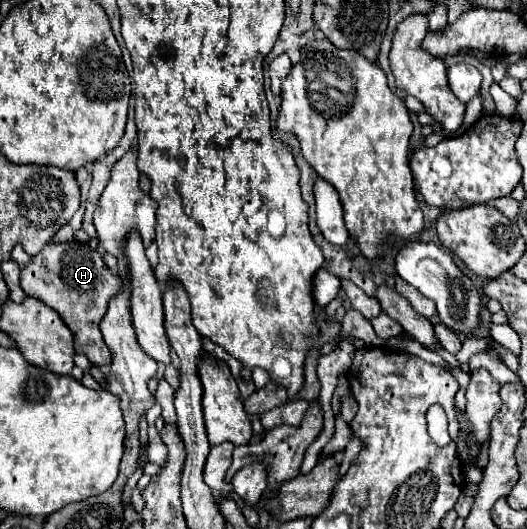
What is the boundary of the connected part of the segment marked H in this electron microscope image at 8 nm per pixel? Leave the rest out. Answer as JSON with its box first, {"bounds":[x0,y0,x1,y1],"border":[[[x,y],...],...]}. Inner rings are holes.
{"bounds":[21,242,123,366],"border":[[[55,242],[47,244],[33,260],[21,270],[21,288],[27,296],[39,298],[47,306],[51,306],[73,332],[75,354],[83,354],[95,366],[105,366],[111,362],[111,352],[103,342],[99,322],[107,312],[109,300],[123,288],[123,280],[119,274],[113,274],[101,254],[93,250],[89,244],[75,242]],[[65,256],[65,264],[63,264]],[[85,296],[85,300],[81,300]]]}

